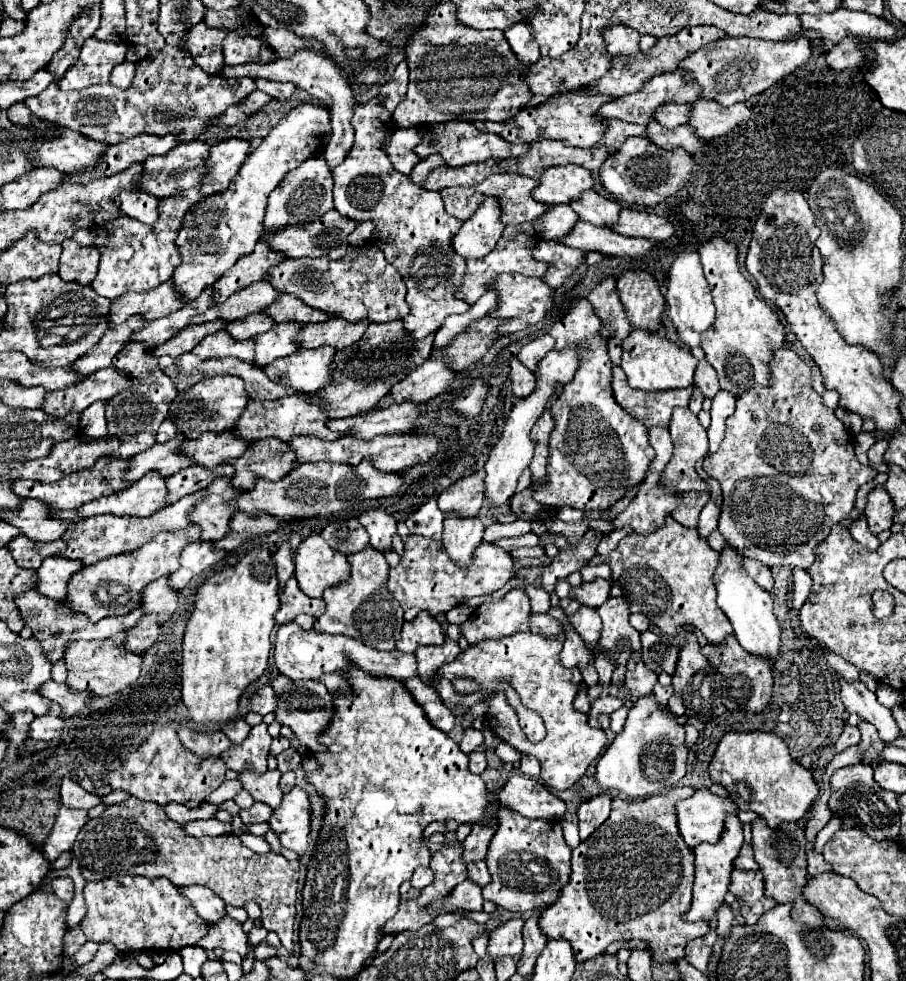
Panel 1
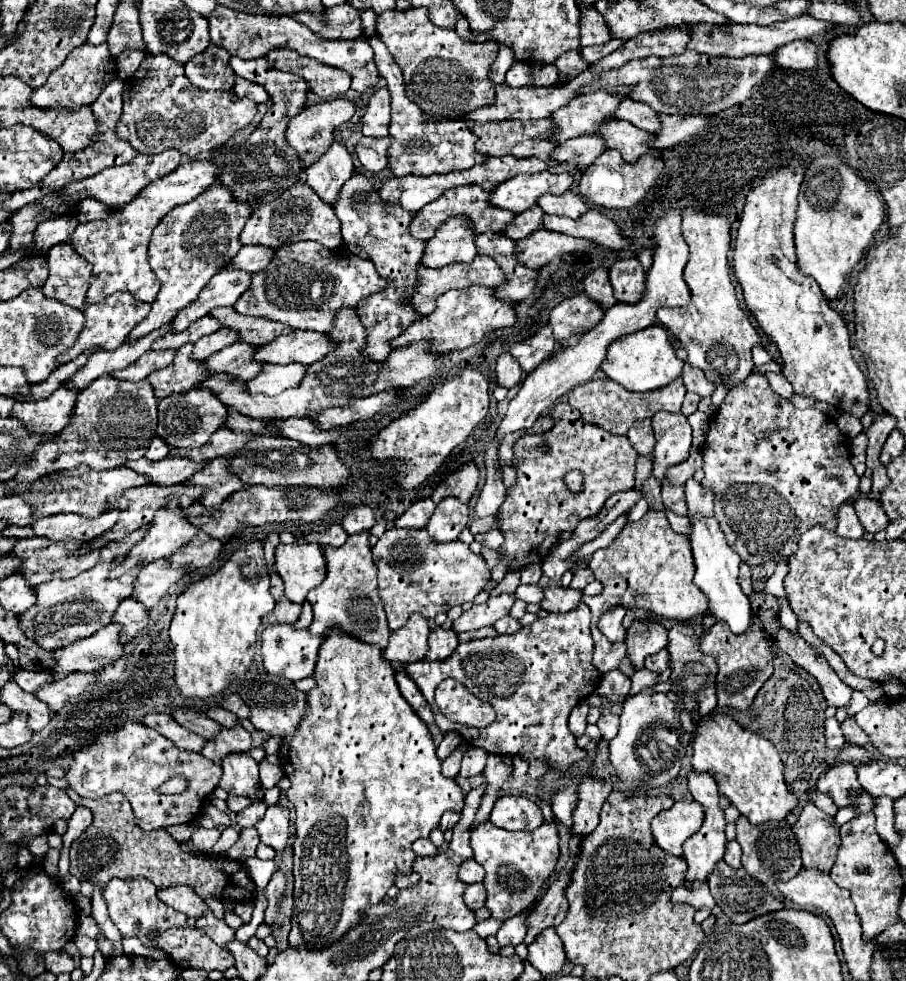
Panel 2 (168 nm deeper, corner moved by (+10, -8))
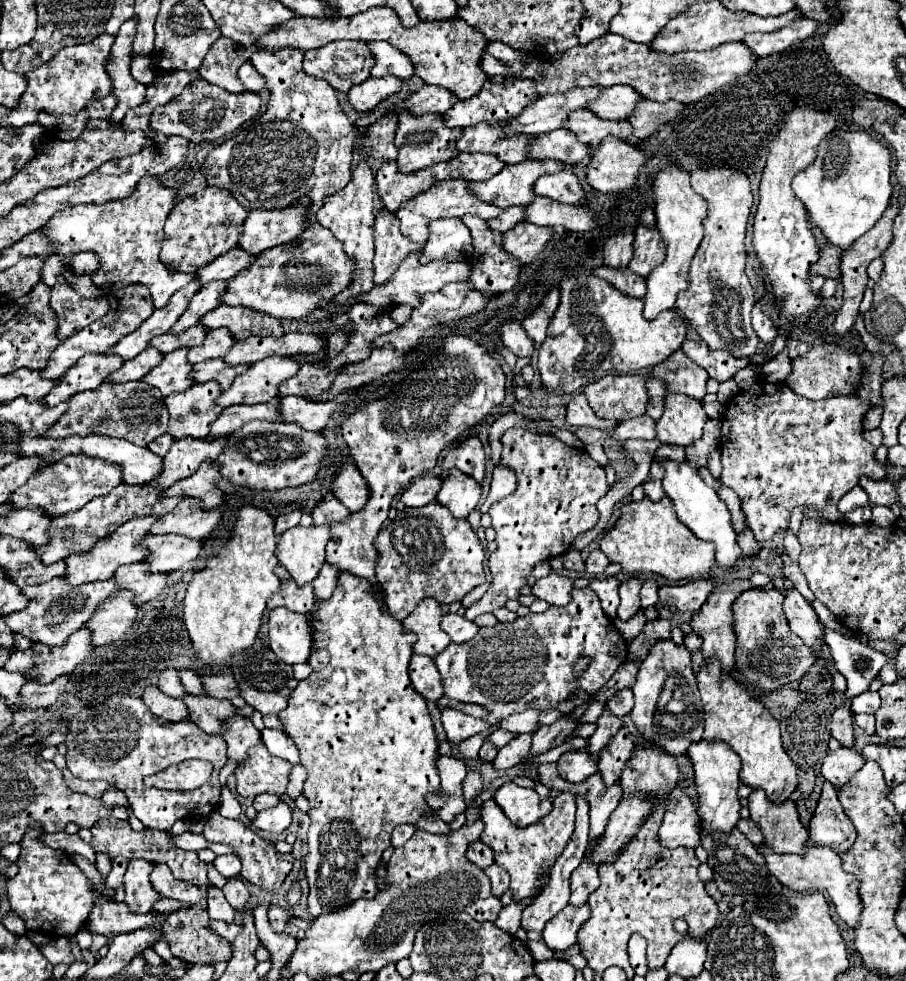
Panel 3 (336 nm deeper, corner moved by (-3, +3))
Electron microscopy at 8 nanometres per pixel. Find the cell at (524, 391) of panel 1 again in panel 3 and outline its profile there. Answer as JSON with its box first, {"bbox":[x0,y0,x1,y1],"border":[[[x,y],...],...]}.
{"bbox":[501,323,535,359],"border":[[[505,323],[501,329],[501,341],[503,345],[513,351],[515,357],[523,359],[523,357],[531,357],[535,347],[533,347],[533,341],[527,337],[527,333],[523,331],[521,323]]]}

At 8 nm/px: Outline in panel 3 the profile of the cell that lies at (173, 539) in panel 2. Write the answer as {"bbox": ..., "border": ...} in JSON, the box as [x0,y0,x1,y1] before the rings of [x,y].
{"bbox":[65,515,157,585],"border":[[[145,515],[145,517],[139,517],[139,519],[133,519],[129,523],[125,523],[127,531],[115,531],[103,539],[99,539],[95,543],[95,547],[87,553],[79,553],[79,555],[69,555],[65,559],[67,563],[67,573],[65,573],[65,579],[71,583],[71,585],[83,585],[83,583],[89,583],[89,581],[103,581],[103,579],[111,579],[113,573],[121,567],[121,565],[129,565],[129,563],[135,563],[135,561],[143,561],[151,555],[151,551],[141,543],[145,537],[149,537],[149,529],[153,527],[153,523],[157,521],[155,515]]]}

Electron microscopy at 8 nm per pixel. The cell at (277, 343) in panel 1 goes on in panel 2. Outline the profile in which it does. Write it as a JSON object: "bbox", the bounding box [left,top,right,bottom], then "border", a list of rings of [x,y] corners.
{"bbox":[206,342,262,382],"border":[[[234,342],[232,346],[222,348],[216,354],[212,354],[210,358],[206,358],[206,372],[208,372],[208,376],[230,372],[230,376],[234,376],[236,380],[248,382],[262,368],[262,364],[254,360],[254,352],[256,352],[256,348],[252,348],[250,344]]]}

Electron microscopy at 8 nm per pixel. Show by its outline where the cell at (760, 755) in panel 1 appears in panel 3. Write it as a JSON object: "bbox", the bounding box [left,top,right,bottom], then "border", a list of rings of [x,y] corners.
{"bbox":[697,659,797,805],"border":[[[715,659],[709,665],[701,667],[697,683],[705,711],[703,739],[723,741],[741,757],[741,783],[753,789],[763,789],[771,803],[779,805],[787,801],[797,789],[797,771],[795,763],[783,749],[779,721],[775,721],[775,717],[757,699],[753,699],[745,691],[745,687],[741,687],[731,675],[721,673]]]}

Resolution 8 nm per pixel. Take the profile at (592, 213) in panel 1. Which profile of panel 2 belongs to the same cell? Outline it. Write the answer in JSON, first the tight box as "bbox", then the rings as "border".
{"bbox":[538,192,588,218],"border":[[[564,192],[558,196],[556,194],[540,196],[538,206],[544,210],[544,214],[556,214],[556,216],[568,216],[568,218],[578,218],[588,210],[586,202],[574,192]]]}

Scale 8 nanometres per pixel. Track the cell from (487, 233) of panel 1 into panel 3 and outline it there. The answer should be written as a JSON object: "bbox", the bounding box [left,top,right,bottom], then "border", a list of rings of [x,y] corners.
{"bbox":[421,219,473,261],"border":[[[435,219],[429,225],[431,237],[427,239],[421,261],[433,259],[445,261],[467,261],[473,253],[473,237],[461,219]]]}

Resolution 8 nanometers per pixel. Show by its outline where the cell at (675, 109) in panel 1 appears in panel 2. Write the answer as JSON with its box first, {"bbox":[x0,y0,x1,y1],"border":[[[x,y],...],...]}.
{"bbox":[618,100,660,132],"border":[[[622,100],[622,104],[618,106],[618,120],[626,120],[630,124],[634,124],[636,128],[642,128],[646,132],[658,132],[660,122],[658,122],[658,114],[646,104],[642,102],[634,102],[634,100]]]}

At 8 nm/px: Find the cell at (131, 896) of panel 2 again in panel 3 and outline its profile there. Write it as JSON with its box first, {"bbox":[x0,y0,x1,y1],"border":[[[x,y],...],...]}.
{"bbox":[123,859,161,913],"border":[[[131,859],[127,873],[123,877],[125,887],[125,905],[131,913],[149,913],[151,907],[161,899],[161,895],[153,889],[149,875],[153,871],[153,863],[145,859]]]}

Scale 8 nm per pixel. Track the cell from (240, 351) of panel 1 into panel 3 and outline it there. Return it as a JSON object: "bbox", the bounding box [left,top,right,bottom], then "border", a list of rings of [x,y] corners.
{"bbox":[143,347,195,397],"border":[[[181,347],[181,349],[175,349],[175,353],[167,353],[161,365],[157,365],[151,373],[147,373],[143,381],[147,385],[157,387],[163,397],[175,391],[189,389],[195,381],[191,379],[193,365],[187,361],[187,355],[189,355],[189,347]]]}

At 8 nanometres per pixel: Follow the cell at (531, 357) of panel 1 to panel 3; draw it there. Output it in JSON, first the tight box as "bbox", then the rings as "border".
{"bbox":[523,289,561,345],"border":[[[551,289],[549,295],[545,297],[543,305],[533,313],[529,315],[525,321],[523,321],[523,329],[527,331],[527,335],[537,343],[541,345],[547,337],[547,327],[555,315],[555,309],[559,307],[559,301],[561,301],[561,295],[559,295],[559,289]]]}

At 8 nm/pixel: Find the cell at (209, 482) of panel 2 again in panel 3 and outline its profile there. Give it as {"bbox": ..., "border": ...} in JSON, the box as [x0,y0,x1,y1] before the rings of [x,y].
{"bbox":[165,461,223,509],"border":[[[203,461],[199,471],[195,471],[191,477],[179,479],[173,487],[165,489],[165,497],[173,495],[197,497],[201,501],[201,509],[213,509],[223,503],[223,491],[217,487],[219,479],[221,473],[213,465],[213,461]]]}

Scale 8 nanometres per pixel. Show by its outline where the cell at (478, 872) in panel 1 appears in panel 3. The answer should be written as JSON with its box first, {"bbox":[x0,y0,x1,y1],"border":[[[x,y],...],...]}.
{"bbox":[467,841,495,869],"border":[[[475,841],[475,843],[469,845],[469,849],[467,849],[467,859],[469,859],[471,863],[475,863],[479,869],[487,869],[491,863],[495,863],[491,849],[489,849],[487,845],[483,845],[481,841]]]}

